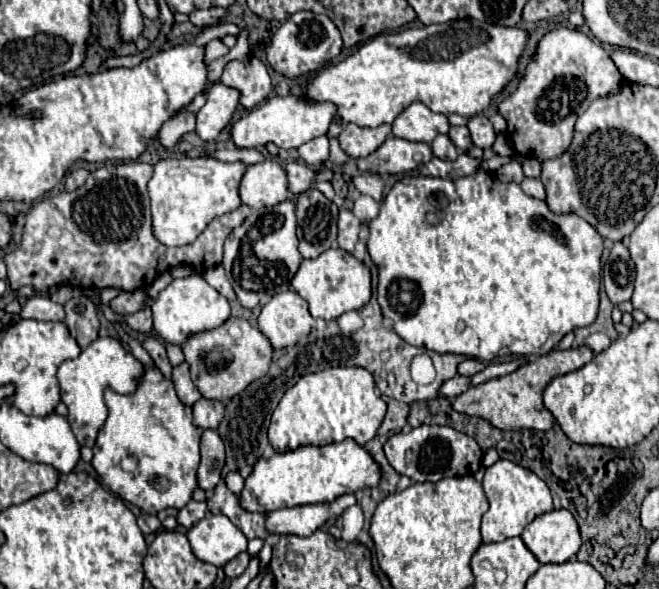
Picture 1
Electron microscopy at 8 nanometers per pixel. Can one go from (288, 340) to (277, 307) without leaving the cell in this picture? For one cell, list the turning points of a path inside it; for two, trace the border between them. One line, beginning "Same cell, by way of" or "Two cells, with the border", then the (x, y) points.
Same cell, by way of (281, 323)

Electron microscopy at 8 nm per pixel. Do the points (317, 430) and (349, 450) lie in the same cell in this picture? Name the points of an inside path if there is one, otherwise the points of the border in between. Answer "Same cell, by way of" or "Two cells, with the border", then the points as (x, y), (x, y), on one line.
Two cells, with the border (275, 453), (297, 450), (300, 446), (325, 446), (326, 444), (340, 443), (346, 438), (353, 438), (360, 446), (365, 446)

